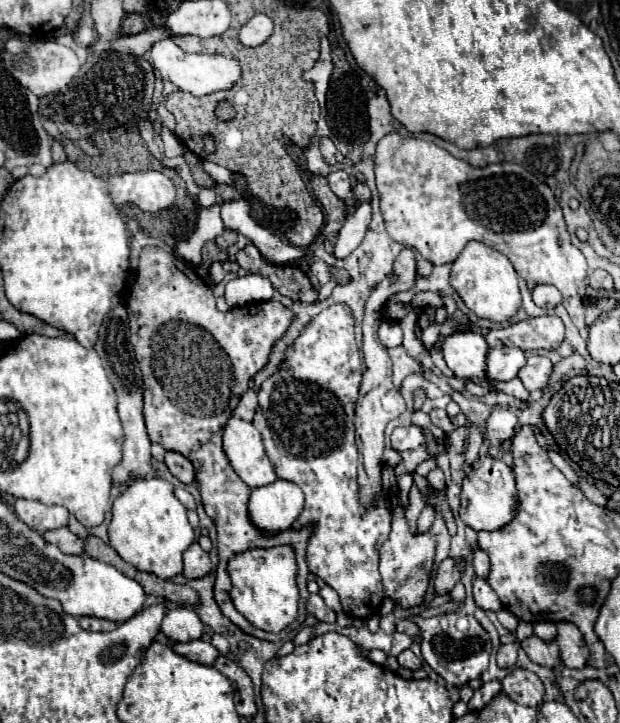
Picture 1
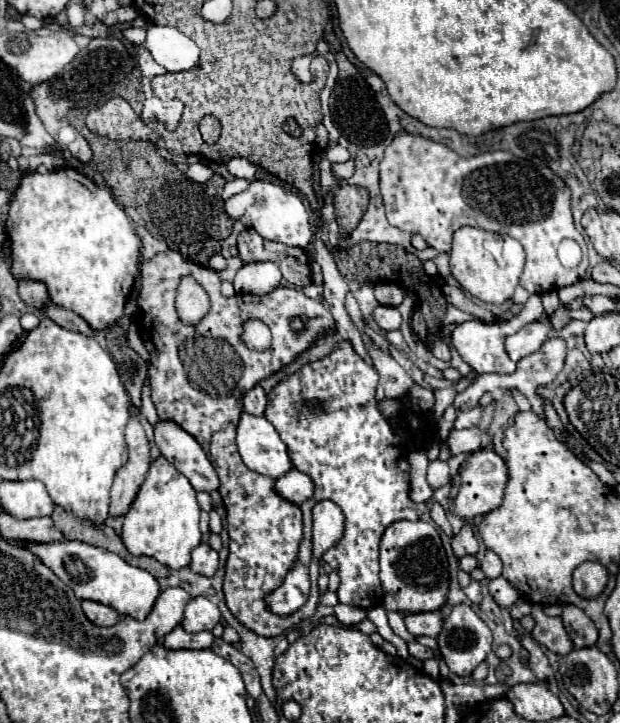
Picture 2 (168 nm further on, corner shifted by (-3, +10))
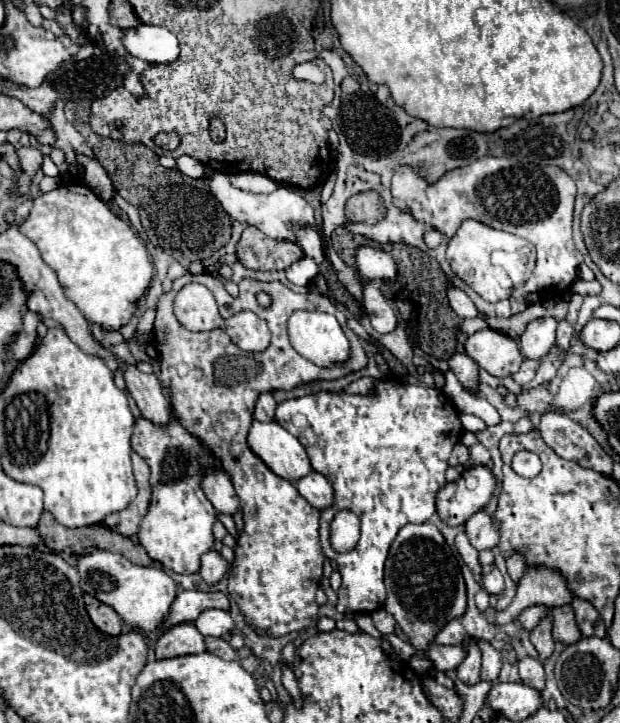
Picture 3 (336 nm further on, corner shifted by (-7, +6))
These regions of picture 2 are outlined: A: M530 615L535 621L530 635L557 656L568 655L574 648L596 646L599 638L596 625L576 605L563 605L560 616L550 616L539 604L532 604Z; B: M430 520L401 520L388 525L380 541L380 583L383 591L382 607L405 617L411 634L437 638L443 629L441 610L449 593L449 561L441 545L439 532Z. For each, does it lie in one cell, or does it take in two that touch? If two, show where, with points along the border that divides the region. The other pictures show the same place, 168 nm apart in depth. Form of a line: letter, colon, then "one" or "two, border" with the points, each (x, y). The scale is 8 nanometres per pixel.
A: two, border (560, 615), (564, 628), (574, 647)
B: two, border (438, 612), (415, 612), (404, 616)

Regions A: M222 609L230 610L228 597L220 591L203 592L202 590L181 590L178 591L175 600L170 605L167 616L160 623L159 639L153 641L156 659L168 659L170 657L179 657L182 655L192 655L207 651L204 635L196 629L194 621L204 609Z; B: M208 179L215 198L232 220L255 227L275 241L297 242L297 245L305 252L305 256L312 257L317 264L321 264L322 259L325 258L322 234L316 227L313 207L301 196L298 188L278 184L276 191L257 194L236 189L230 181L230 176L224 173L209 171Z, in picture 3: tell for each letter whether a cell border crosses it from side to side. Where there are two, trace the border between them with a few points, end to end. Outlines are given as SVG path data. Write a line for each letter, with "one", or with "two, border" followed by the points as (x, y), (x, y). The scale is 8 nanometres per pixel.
A: two, border (193, 622), (185, 621), (174, 624), (159, 633)
B: two, border (316, 227), (300, 228), (296, 232), (296, 241)

